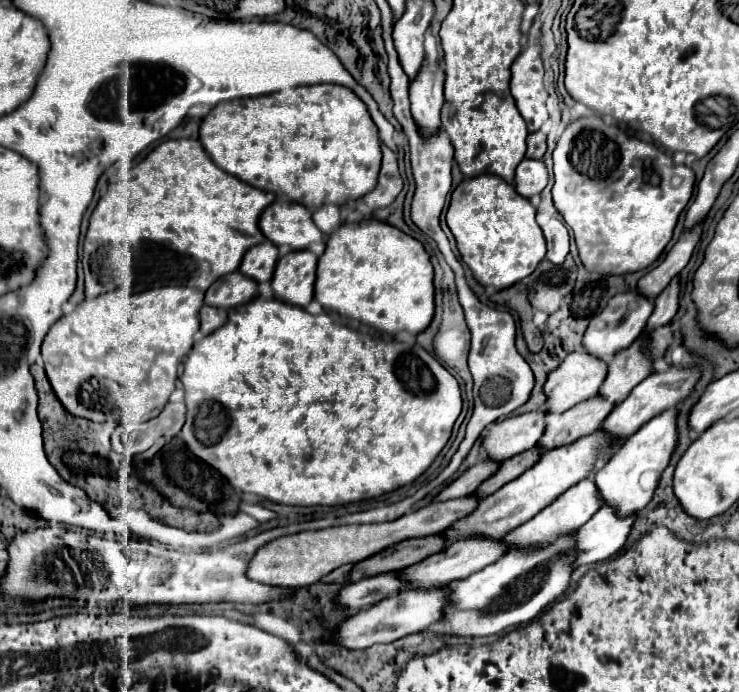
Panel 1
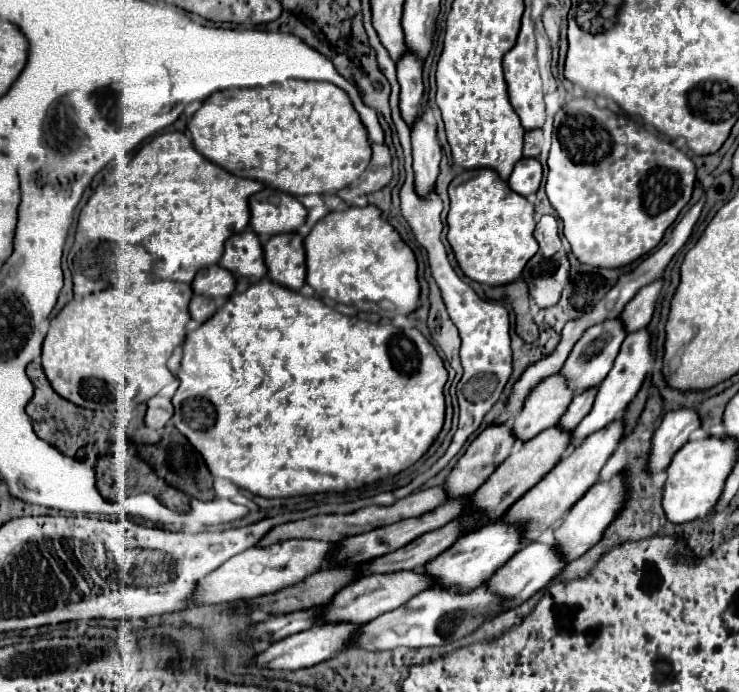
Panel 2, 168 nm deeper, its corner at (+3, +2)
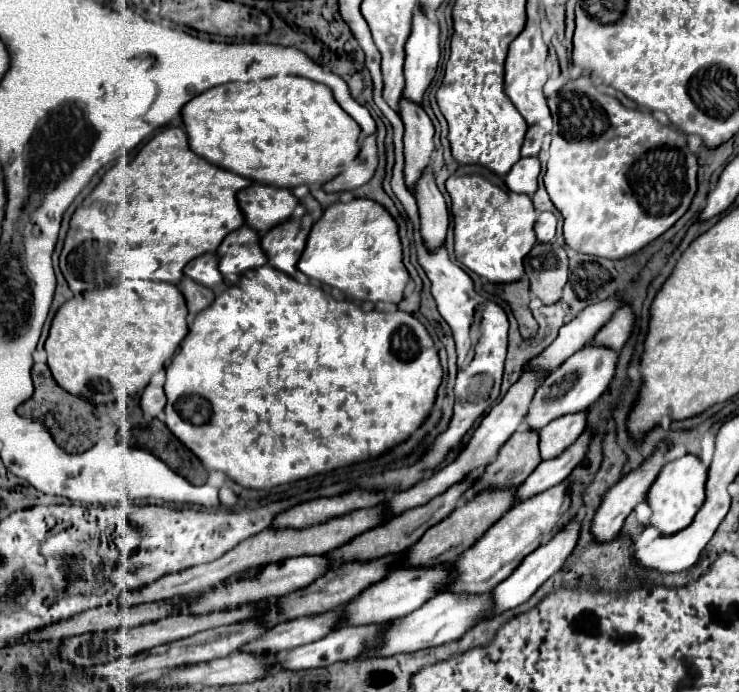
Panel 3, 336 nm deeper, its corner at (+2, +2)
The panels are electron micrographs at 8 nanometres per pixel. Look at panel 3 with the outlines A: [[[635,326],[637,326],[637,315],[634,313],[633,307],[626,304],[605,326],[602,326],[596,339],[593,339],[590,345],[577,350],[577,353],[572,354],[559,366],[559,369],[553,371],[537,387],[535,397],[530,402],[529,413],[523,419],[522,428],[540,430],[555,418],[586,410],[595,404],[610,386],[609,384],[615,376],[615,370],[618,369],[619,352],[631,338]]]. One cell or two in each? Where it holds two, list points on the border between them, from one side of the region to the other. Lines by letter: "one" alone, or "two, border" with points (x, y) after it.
A: two, border (591, 344), (604, 344), (618, 352)

